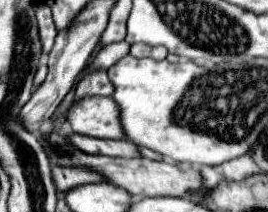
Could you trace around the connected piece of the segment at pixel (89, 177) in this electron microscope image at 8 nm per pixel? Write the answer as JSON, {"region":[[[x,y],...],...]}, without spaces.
{"region":[[[52,165],[52,179],[60,193],[66,193],[66,189],[74,189],[74,185],[102,183],[102,177],[98,177],[94,169],[70,169],[60,165]]]}

